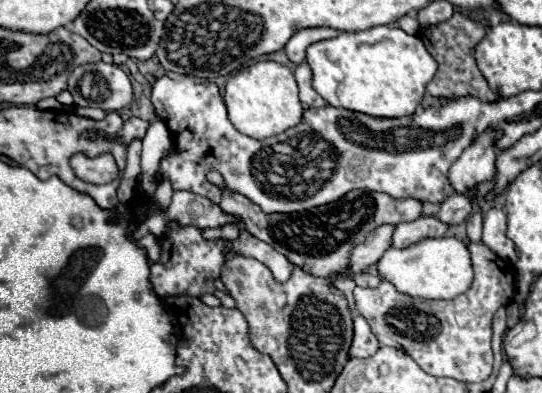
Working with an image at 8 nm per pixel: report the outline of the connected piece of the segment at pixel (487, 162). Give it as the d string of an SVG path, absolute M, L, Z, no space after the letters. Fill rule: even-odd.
M492 128L478 134L478 138L462 152L462 156L450 168L450 180L456 192L468 194L466 188L474 188L480 182L492 180L496 176L496 154Z

